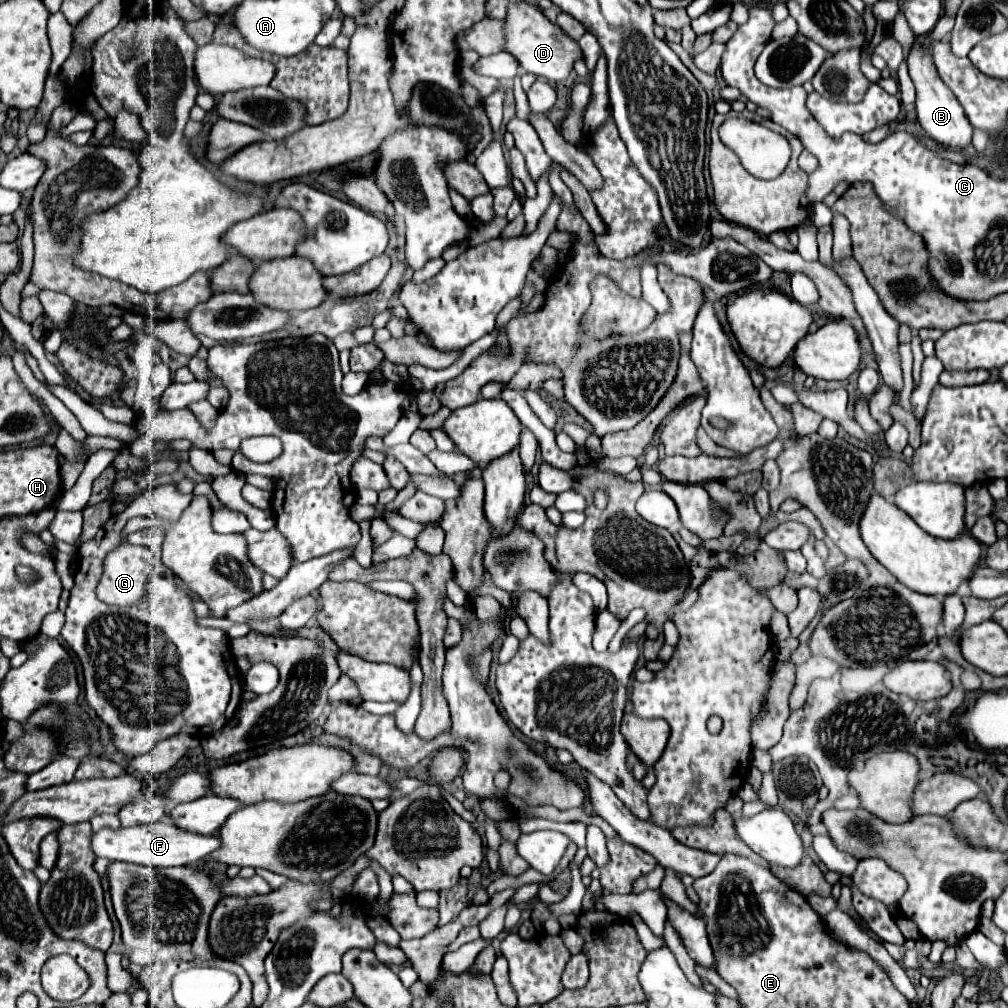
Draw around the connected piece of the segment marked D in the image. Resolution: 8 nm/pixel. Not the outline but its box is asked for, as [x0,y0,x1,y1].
[502,1,582,81]

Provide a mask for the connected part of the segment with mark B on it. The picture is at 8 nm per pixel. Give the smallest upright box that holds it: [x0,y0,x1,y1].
[908,45,974,149]

